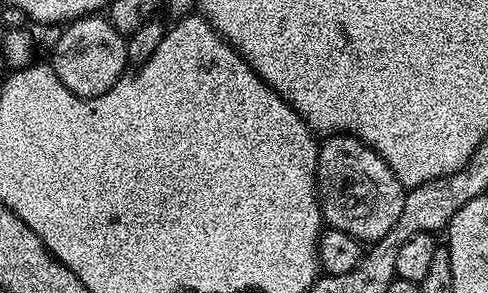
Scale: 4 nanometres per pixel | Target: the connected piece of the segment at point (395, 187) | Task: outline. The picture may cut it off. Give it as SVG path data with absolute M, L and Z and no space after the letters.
M328 135L320 143L315 183L324 223L363 244L377 242L395 226L403 210L406 189L379 154L356 136Z

